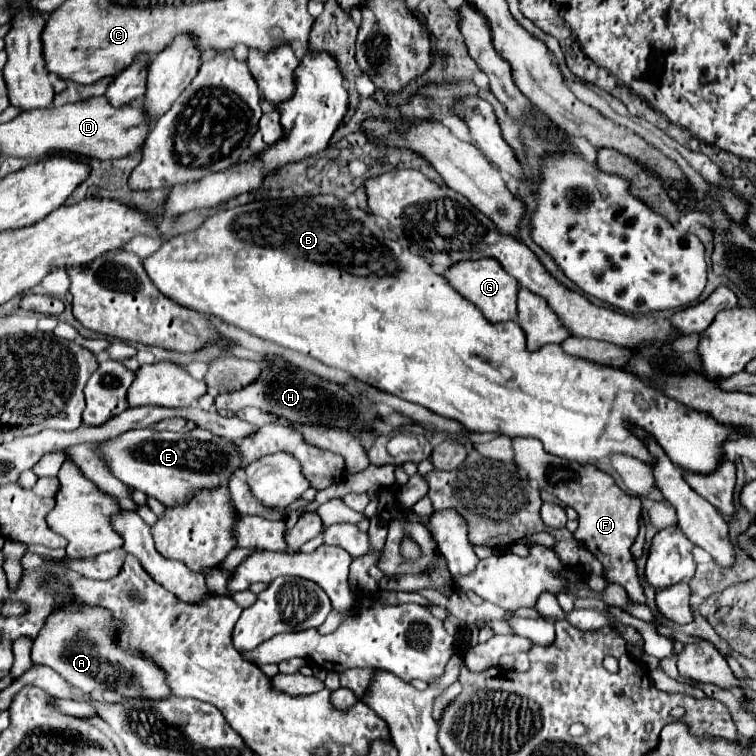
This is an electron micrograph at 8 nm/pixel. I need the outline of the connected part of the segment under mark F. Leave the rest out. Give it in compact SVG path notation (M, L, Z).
M512 439L514 461L520 469L526 471L528 479L540 489L556 495L564 505L572 507L578 513L578 529L574 539L580 541L590 553L598 557L604 565L604 577L608 583L618 583L626 589L626 595L632 603L646 603L644 587L636 571L634 557L630 547L638 535L638 517L640 517L640 499L626 495L608 473L598 471L596 467L580 467L556 455L544 451L538 439Z

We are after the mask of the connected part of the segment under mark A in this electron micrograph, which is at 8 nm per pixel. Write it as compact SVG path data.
M68 605L46 619L32 645L32 663L52 667L62 679L66 679L66 683L82 693L112 689L124 697L126 693L150 699L168 697L170 689L164 681L164 671L160 671L144 655L120 651L116 645L116 625L118 621L114 621L114 617L102 607Z

